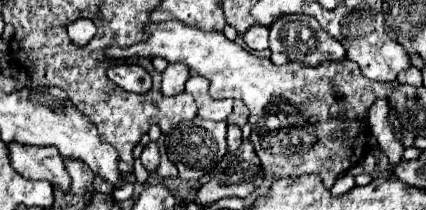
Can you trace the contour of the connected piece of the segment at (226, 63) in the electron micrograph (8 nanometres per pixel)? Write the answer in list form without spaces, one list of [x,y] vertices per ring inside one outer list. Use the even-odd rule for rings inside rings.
[[[178,20],[160,24],[148,22],[144,34],[148,36],[144,42],[126,48],[108,46],[104,50],[106,58],[166,58],[170,64],[180,62],[186,64],[192,74],[210,80],[210,96],[214,100],[240,98],[250,110],[250,140],[264,168],[262,194],[280,178],[304,174],[320,176],[328,188],[336,176],[360,164],[368,150],[368,108],[374,100],[388,98],[396,90],[396,82],[374,82],[362,76],[352,60],[324,62],[320,66],[296,62],[274,66],[270,58],[250,54],[236,42],[230,42],[222,32],[188,28]],[[332,88],[340,92],[340,98],[332,94]]]

